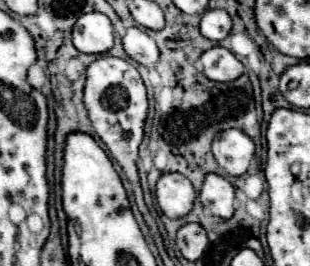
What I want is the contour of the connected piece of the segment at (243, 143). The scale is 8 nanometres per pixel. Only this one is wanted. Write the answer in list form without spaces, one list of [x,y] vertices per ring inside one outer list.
[[[238,129],[222,131],[212,141],[212,153],[222,169],[226,169],[230,175],[244,175],[250,167],[250,161],[254,157],[254,141]]]

